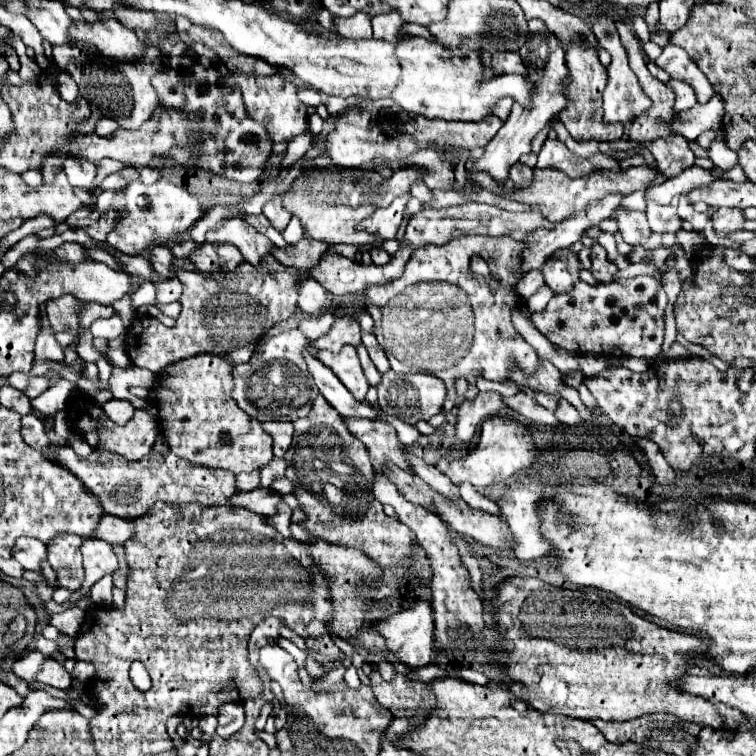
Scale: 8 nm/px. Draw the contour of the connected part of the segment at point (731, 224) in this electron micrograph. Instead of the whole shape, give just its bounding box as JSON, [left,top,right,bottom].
[712,208,744,238]

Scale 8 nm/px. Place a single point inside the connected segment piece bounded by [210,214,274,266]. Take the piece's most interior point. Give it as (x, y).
(253, 245)

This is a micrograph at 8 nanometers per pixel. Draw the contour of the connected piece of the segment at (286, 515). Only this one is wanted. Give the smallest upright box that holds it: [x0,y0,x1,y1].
[266,502,290,536]

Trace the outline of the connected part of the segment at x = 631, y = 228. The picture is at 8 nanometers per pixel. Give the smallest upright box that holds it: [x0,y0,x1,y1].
[614,210,652,246]

